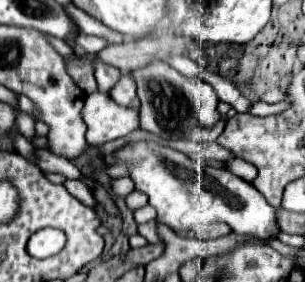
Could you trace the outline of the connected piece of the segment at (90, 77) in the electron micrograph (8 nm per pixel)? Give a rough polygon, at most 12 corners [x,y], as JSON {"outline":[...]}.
{"outline":[[68,61],[70,77],[86,95],[98,89],[92,65]]}

